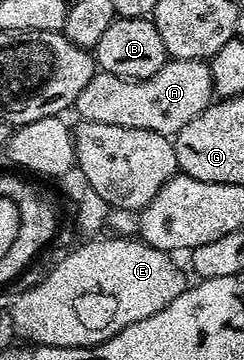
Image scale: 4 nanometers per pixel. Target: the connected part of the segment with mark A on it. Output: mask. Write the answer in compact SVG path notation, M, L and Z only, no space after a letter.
M196 59L167 60L156 75L139 81L117 77L111 73L95 72L93 79L80 91L73 108L78 109L82 121L112 123L120 127L136 127L140 131L156 131L177 135L200 111L212 104L215 96L214 84L210 78L210 67L206 61Z

